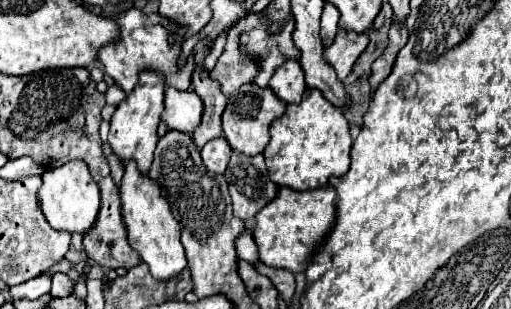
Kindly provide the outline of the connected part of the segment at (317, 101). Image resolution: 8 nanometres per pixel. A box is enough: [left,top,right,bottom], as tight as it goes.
[263,89,353,191]

